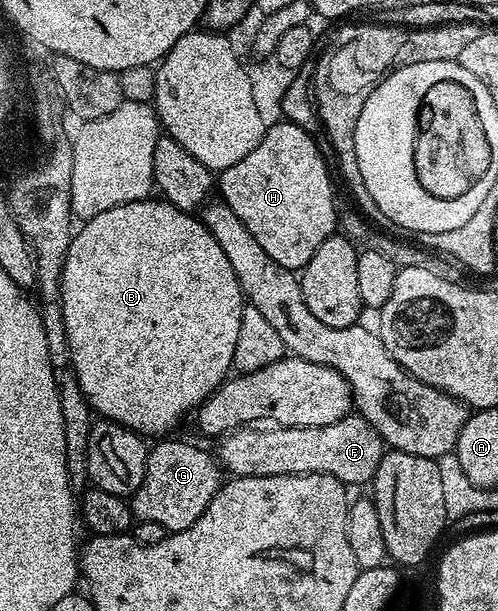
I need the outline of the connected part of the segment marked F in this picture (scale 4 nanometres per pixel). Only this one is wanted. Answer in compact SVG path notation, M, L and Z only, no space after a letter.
M360 414L344 416L331 426L314 428L282 428L280 426L242 426L220 437L215 455L224 471L238 476L278 476L279 474L299 474L300 472L326 472L339 478L342 484L368 485L379 470L379 462L384 458L387 445Z

